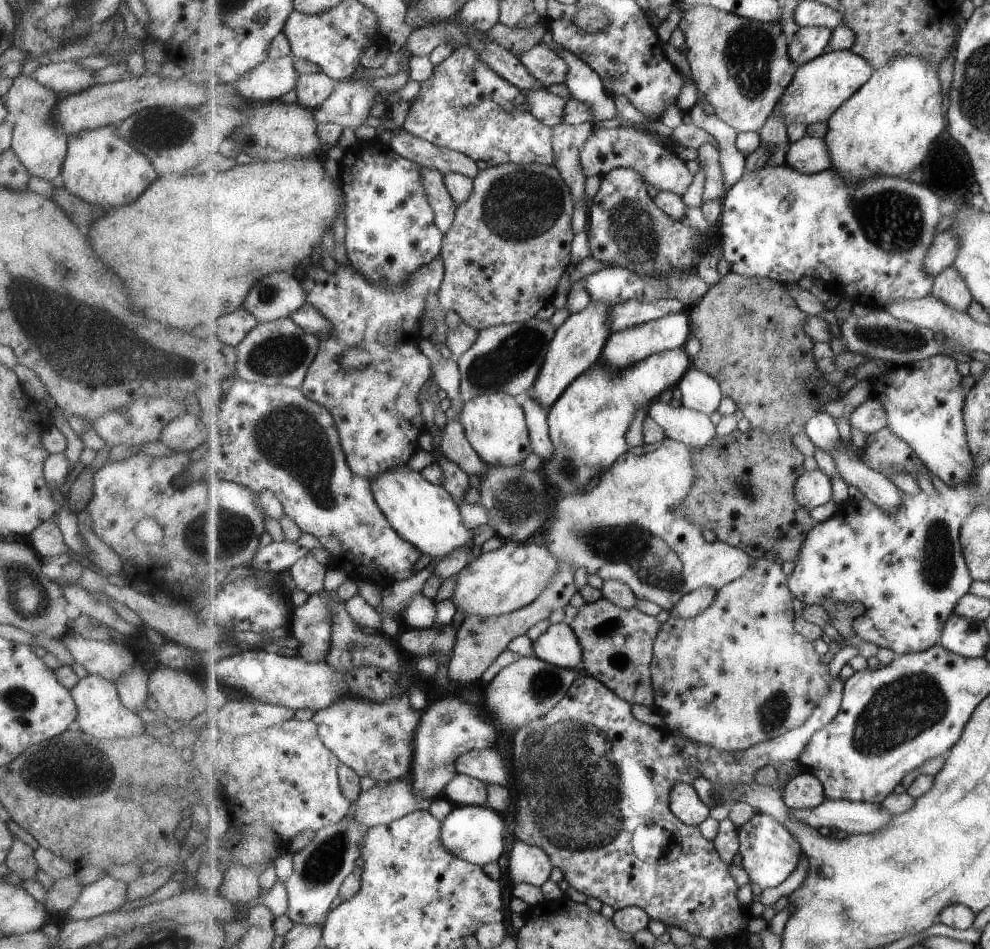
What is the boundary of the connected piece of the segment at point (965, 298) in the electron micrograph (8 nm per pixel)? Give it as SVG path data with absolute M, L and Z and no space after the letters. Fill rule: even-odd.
M949 265L936 276L932 294L960 311L966 311L974 299L965 277L955 265Z

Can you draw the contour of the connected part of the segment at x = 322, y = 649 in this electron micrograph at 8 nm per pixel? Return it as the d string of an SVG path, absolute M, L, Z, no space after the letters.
M348 578L338 589L331 593L323 589L314 595L310 595L309 600L300 607L293 607L291 627L289 632L300 640L301 646L297 650L297 656L301 656L310 663L325 661L332 645L334 612L332 606L335 603L345 603L346 600L359 594L359 586L355 579Z

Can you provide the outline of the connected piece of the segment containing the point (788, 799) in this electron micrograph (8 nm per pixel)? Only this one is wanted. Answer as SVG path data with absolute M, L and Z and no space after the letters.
M803 772L786 784L784 799L790 809L814 809L827 798L822 780L811 772Z

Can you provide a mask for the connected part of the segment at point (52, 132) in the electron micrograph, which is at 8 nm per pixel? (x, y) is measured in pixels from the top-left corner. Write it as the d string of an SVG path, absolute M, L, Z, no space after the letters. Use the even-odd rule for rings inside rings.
M21 73L12 80L9 90L3 97L3 104L12 122L11 150L18 156L30 176L52 182L58 182L68 147L66 134L50 118L51 107L57 101L56 93L44 87L33 77L27 77Z

